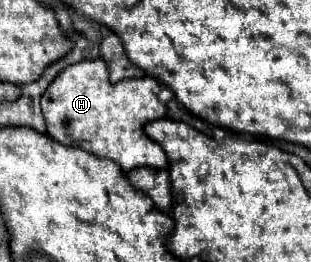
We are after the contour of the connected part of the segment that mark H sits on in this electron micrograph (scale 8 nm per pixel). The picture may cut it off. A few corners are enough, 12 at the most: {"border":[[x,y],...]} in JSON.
{"border":[[102,60],[64,68],[40,98],[48,136],[166,168],[144,124],[166,116],[152,76],[108,80]]}

